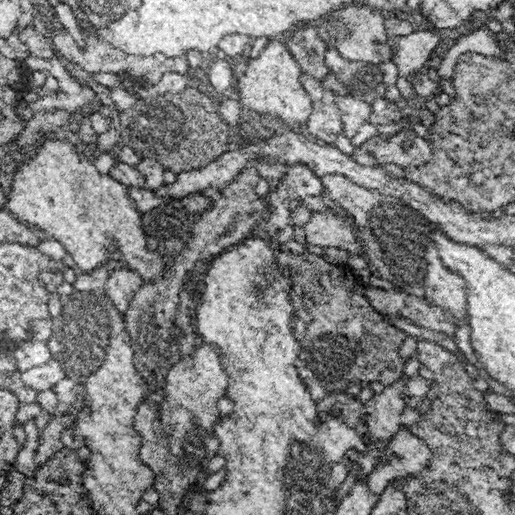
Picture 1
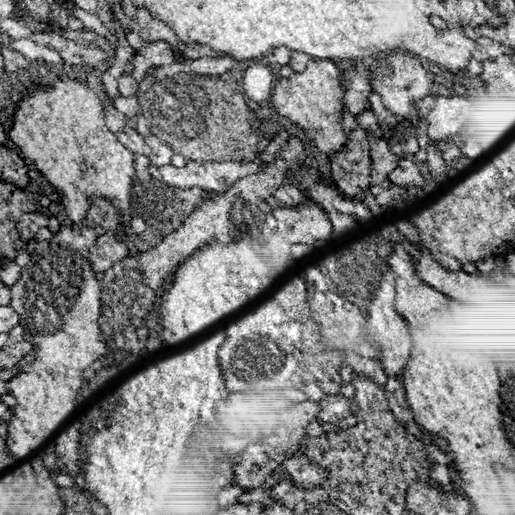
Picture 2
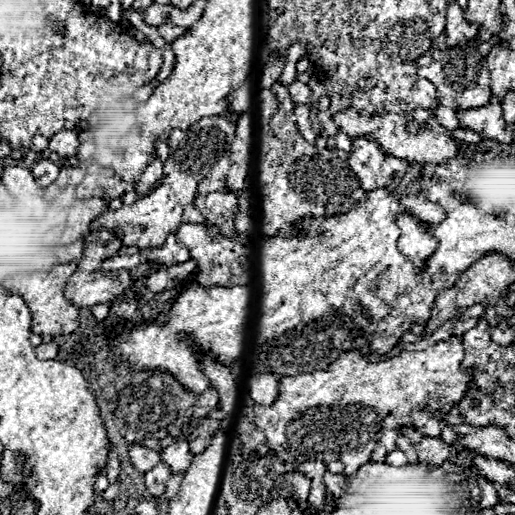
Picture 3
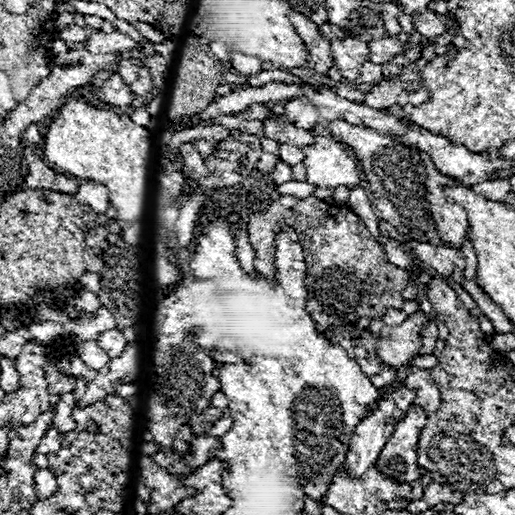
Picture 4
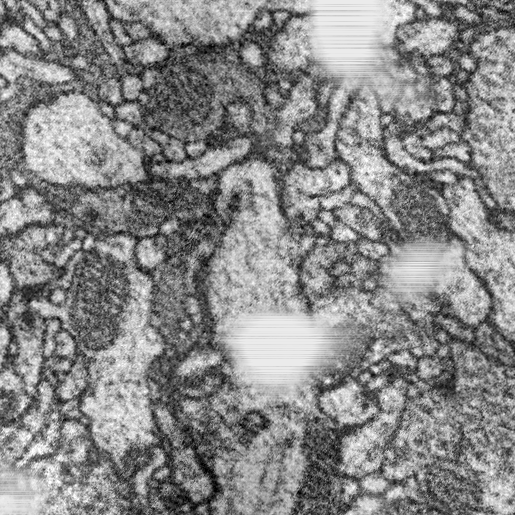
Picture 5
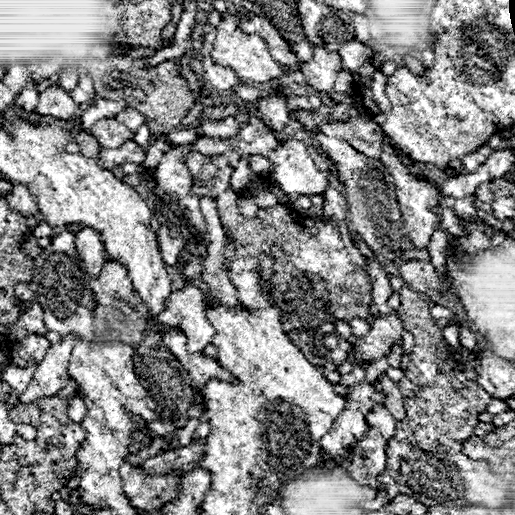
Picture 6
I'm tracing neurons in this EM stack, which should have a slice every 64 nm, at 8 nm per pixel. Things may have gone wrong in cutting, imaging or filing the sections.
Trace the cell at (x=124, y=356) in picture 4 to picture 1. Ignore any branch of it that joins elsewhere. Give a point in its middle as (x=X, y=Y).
(x=51, y=443)

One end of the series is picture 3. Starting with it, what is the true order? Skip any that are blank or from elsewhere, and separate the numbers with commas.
3, 5, 2, 1, 4, 6

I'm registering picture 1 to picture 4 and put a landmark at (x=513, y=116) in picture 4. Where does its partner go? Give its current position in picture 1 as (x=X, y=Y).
(x=508, y=175)

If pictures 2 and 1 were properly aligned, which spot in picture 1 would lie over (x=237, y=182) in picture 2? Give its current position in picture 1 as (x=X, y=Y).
(x=227, y=178)

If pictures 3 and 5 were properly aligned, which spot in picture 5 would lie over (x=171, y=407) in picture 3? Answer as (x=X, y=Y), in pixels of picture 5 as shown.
(x=175, y=121)

